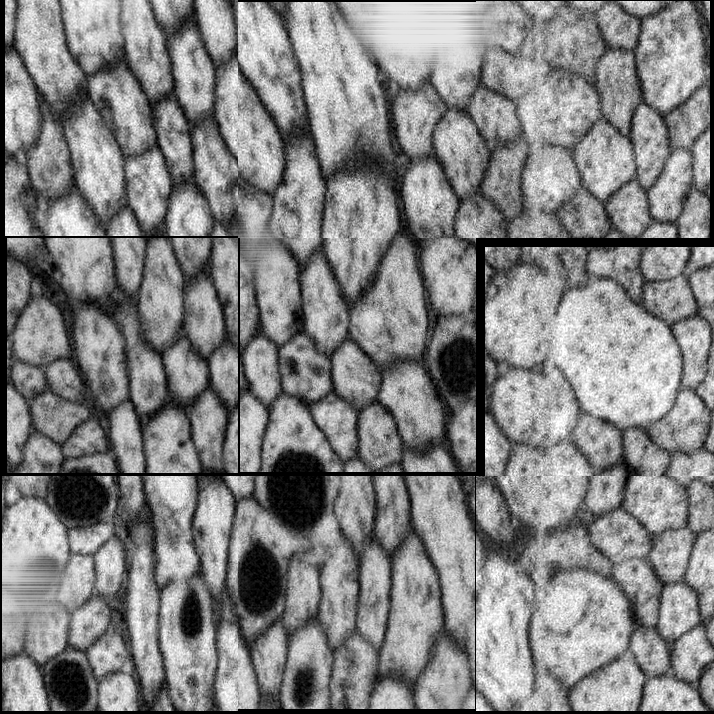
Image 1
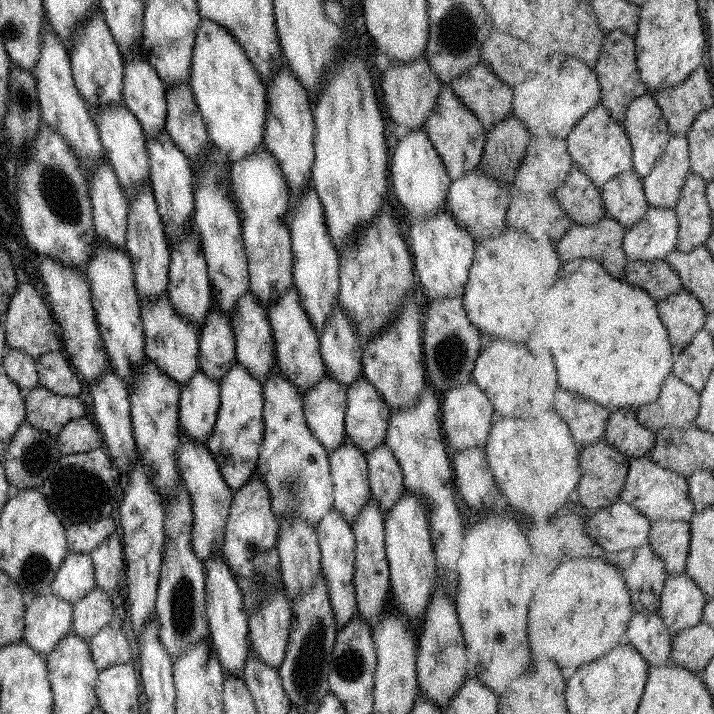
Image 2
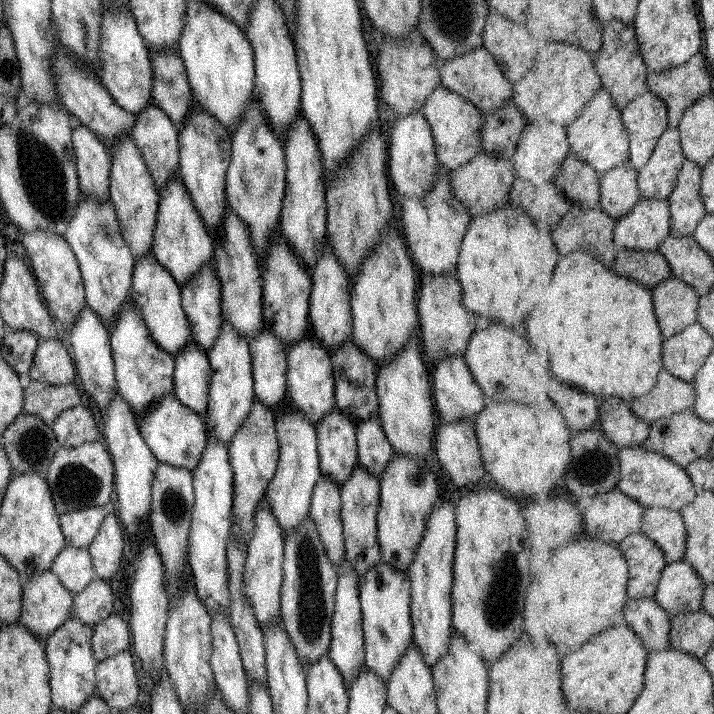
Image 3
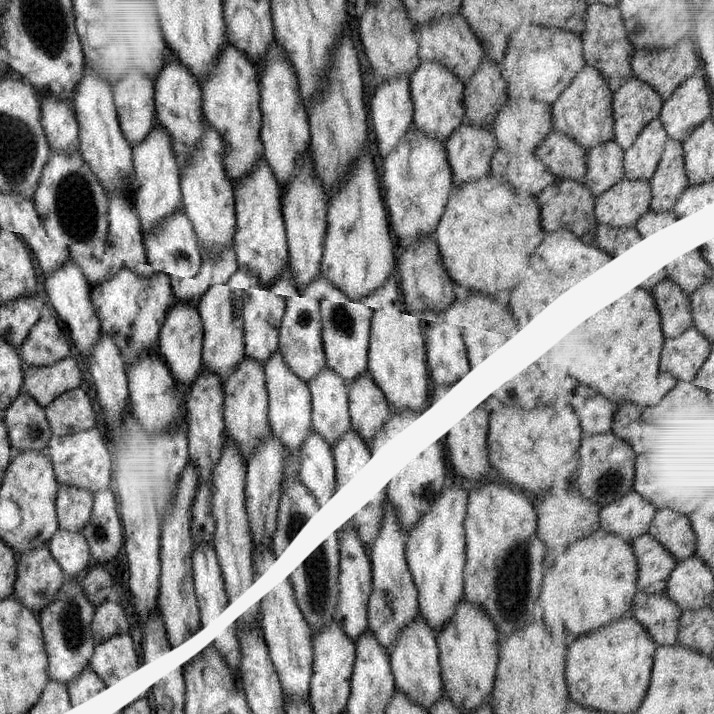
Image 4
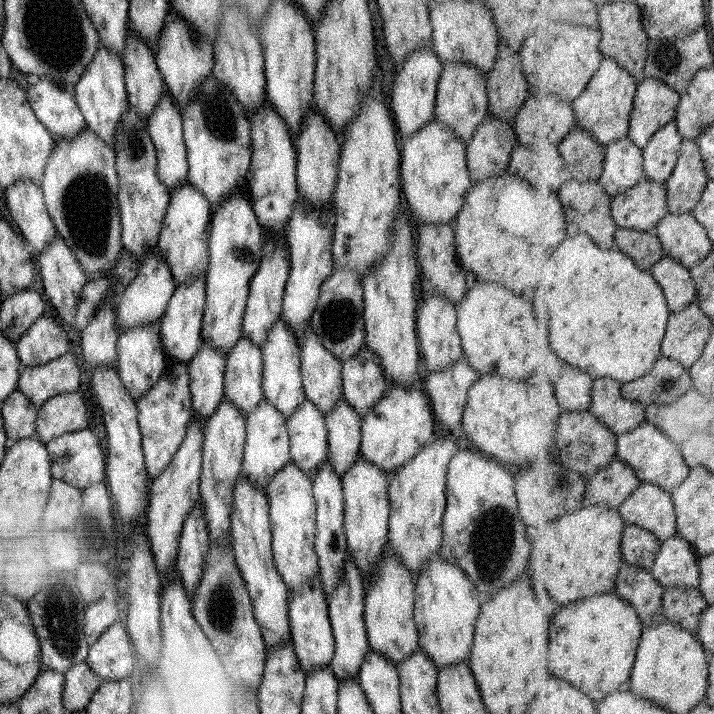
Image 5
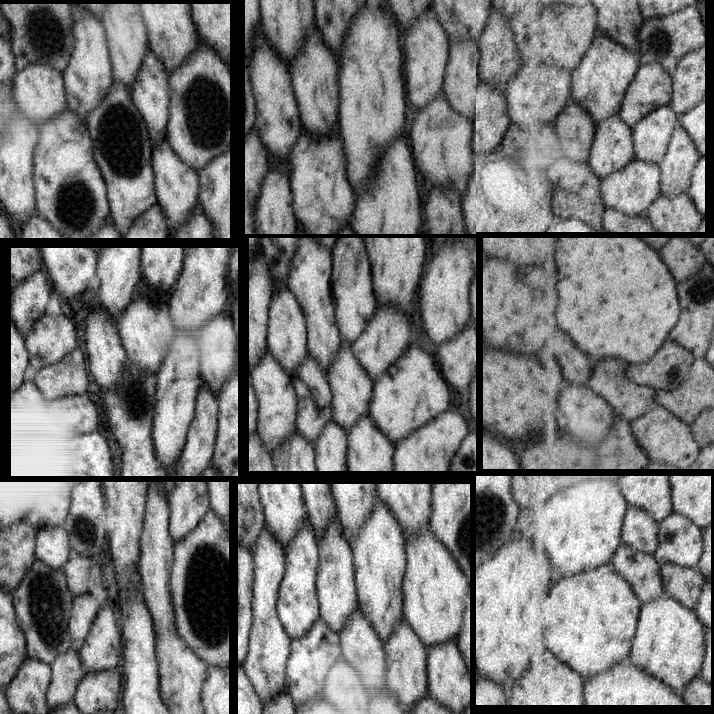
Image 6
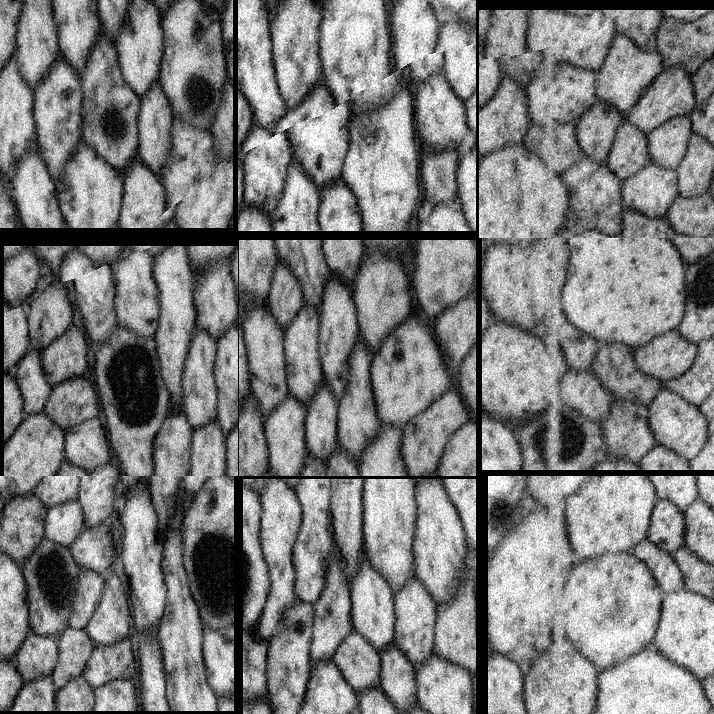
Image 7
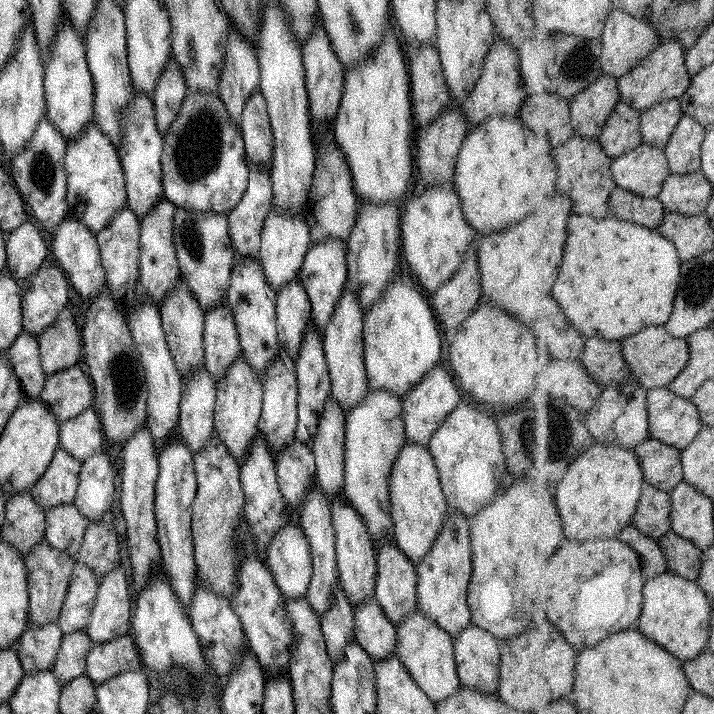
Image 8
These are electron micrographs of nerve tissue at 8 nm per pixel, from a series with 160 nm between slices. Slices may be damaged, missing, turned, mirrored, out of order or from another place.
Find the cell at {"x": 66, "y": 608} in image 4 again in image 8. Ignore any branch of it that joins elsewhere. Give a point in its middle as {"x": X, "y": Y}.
{"x": 47, "y": 572}

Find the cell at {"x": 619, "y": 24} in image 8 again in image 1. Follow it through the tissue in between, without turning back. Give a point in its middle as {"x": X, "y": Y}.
{"x": 607, "y": 159}

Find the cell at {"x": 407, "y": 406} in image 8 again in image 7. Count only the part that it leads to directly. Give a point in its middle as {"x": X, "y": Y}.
{"x": 422, "y": 442}

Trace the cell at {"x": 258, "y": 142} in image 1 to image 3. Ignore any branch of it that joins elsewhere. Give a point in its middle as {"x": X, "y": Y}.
{"x": 219, "y": 63}

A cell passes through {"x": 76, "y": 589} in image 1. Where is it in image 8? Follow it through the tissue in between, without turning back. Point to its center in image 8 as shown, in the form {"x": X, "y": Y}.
{"x": 64, "y": 527}

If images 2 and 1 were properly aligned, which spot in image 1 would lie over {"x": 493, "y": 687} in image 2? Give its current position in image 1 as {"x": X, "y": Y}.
{"x": 492, "y": 684}

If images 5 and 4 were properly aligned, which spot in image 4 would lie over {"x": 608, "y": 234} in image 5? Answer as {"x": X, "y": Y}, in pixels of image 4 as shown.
{"x": 590, "y": 221}

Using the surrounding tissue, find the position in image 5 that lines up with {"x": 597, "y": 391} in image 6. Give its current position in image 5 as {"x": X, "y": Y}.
{"x": 590, "y": 399}

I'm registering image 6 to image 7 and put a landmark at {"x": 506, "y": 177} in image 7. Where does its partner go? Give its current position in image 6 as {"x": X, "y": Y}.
{"x": 488, "y": 163}

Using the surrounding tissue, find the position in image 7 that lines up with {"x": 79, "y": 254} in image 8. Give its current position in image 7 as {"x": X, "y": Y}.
{"x": 76, "y": 258}

